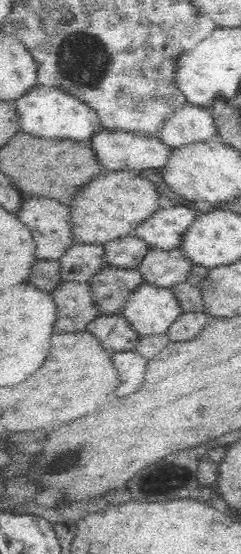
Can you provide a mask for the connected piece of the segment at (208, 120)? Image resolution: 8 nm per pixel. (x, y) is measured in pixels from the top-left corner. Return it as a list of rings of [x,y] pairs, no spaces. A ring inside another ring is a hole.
[[[185,102],[165,118],[156,135],[167,147],[178,148],[196,141],[214,139],[216,129],[208,109]]]

